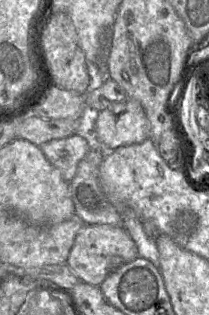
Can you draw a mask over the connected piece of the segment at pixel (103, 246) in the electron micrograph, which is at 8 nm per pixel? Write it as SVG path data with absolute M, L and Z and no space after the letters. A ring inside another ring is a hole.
M88 224L77 233L66 263L80 281L99 287L111 272L137 256L137 246L124 227Z

